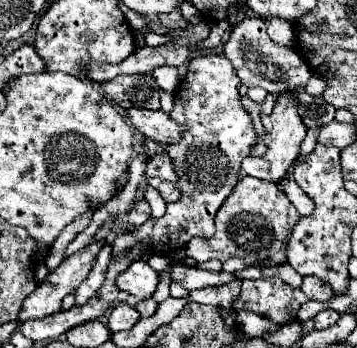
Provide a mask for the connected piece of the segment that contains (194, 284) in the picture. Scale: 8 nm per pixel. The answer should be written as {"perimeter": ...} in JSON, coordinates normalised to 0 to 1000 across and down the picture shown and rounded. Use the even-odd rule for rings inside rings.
{"perimeter":[[[482,753],[482,805],[510,816],[521,833],[560,833],[560,828],[599,828],[599,822],[644,816],[667,805],[667,793],[644,782],[583,782],[560,770],[527,770],[499,753]]]}

